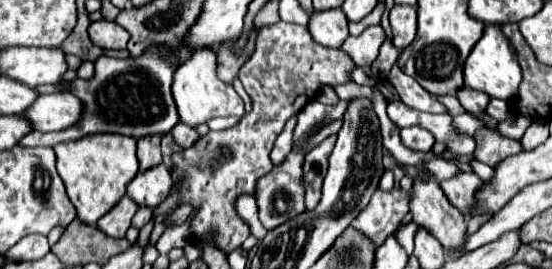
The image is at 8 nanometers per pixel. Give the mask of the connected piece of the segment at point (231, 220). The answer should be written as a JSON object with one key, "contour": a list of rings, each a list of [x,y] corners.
{"contour":[[[283,21],[263,27],[253,57],[239,71],[239,79],[253,99],[251,113],[247,113],[233,129],[209,131],[191,149],[173,157],[175,173],[183,183],[179,191],[155,209],[155,215],[171,213],[171,207],[177,203],[191,203],[197,209],[191,223],[193,235],[203,237],[213,231],[215,243],[225,253],[237,249],[251,233],[249,225],[237,215],[235,201],[241,195],[255,195],[259,177],[265,177],[273,169],[269,153],[285,121],[315,99],[319,87],[347,83],[351,69],[353,61],[347,53],[317,45],[307,27]]]}

